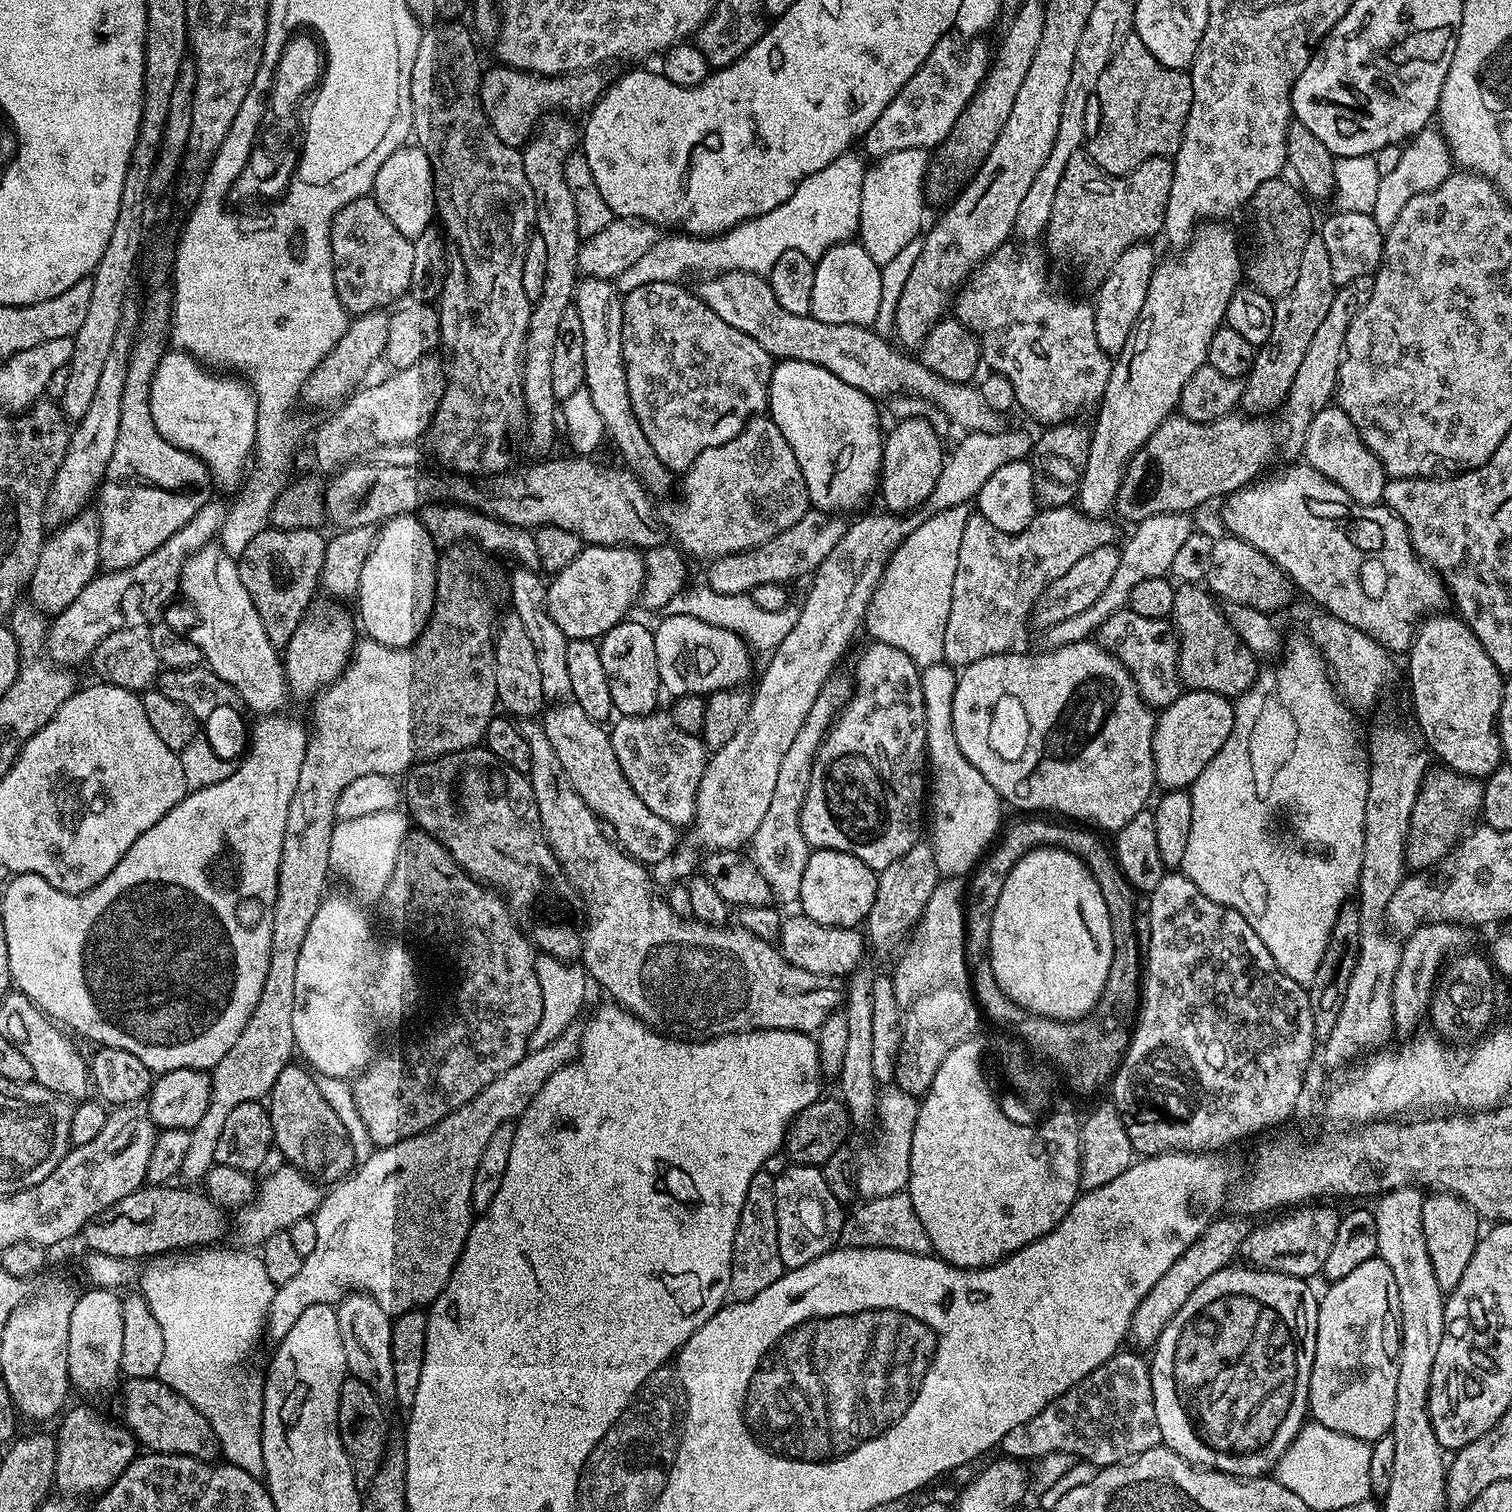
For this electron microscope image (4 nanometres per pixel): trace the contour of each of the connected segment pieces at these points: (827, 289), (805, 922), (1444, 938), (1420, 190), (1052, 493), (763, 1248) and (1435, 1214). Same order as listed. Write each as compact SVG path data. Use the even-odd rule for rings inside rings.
M859 242L835 244L826 250L824 257L816 261L812 315L827 324L875 325L878 306L882 302L880 269L881 265L866 254Z
M795 915L785 917L780 925L778 947L785 960L796 968L829 978L844 978L856 971L863 961L861 958L866 945L865 937L859 929L822 926L806 915Z
M1429 922L1429 923L1420 925L1419 928L1415 928L1415 930L1412 932L1411 936L1407 937L1407 939L1405 939L1403 941L1402 950L1401 950L1401 964L1398 966L1397 973L1394 976L1394 984L1393 984L1393 1020L1392 1020L1392 1022L1393 1022L1395 1031L1397 1033L1399 1033L1399 1031L1400 1031L1400 1032L1408 1032L1408 1033L1404 1033L1404 1034L1412 1034L1412 1033L1415 1033L1417 1031L1417 1029L1419 1029L1416 1027L1419 1026L1420 1019L1422 1019L1423 1016L1425 1019L1426 1013L1429 1011L1429 1008L1430 1008L1430 1005L1432 1002L1432 990L1433 990L1433 988L1436 987L1436 985L1438 983L1438 977L1440 975L1441 968L1444 967L1444 965L1445 965L1446 961L1449 959L1449 957L1451 957L1453 954L1459 953L1461 951L1461 949L1463 949L1465 947L1464 932L1465 932L1465 929L1463 927L1461 927L1461 925L1459 925L1459 924L1453 924L1451 922Z
M1436 126L1423 128L1417 136L1413 136L1403 145L1402 158L1398 158L1392 173L1380 177L1378 195L1371 213L1374 222L1378 222L1382 230L1394 226L1394 221L1398 214L1402 214L1402 209L1405 208L1406 202L1410 202L1410 198L1418 198L1418 194L1426 194L1442 186L1442 182L1446 182L1446 178L1452 175L1453 171L1452 155L1443 132Z
M1065 422L1045 427L1039 437L1035 437L1030 453L1032 465L1032 477L1034 478L1034 494L1036 503L1041 509L1046 508L1067 508L1079 497L1082 474L1086 470L1086 458L1090 454L1090 442L1092 441L1092 429L1086 423Z
M761 1170L750 1178L750 1186L746 1186L746 1202L742 1202L742 1214L738 1218L738 1230L734 1234L732 1243L732 1269L730 1270L730 1282L728 1283L728 1296L733 1301L753 1300L770 1282L774 1282L783 1276L786 1269L782 1258L778 1254L778 1214L774 1202L774 1186L776 1176L768 1173L768 1170Z
M1432 1192L1425 1195L1422 1206L1422 1234L1426 1240L1426 1254L1430 1256L1430 1266L1434 1266L1434 1278L1438 1278L1438 1286L1445 1294L1451 1292L1461 1281L1462 1274L1470 1263L1470 1257L1474 1255L1476 1243L1482 1235L1480 1224L1482 1225L1481 1217L1459 1196L1451 1196L1449 1192Z

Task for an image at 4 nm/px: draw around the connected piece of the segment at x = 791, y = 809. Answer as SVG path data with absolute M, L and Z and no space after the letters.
M829 678L818 690L818 698L814 698L814 706L810 706L810 714L806 722L802 722L802 730L786 750L782 758L782 766L778 769L778 783L774 786L774 795L770 798L770 807L766 810L766 818L762 818L762 826L753 834L750 841L750 858L756 868L766 878L771 887L773 897L786 904L797 903L800 899L802 874L805 873L806 863L812 853L812 849L802 834L800 815L802 814L802 802L806 798L806 790L810 786L810 774L816 761L816 752L820 744L827 736L828 731L836 722L845 704L848 703L853 685L847 679L836 680Z

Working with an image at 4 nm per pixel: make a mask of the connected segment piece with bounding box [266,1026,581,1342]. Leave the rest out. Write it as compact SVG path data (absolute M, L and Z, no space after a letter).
M579 1027L567 1028L554 1042L542 1046L542 1050L537 1052L529 1051L528 1055L522 1057L518 1063L510 1066L510 1070L506 1070L506 1074L498 1074L498 1078L494 1078L494 1082L490 1082L490 1086L486 1086L486 1090L482 1090L477 1096L470 1098L470 1102L466 1102L466 1106L454 1110L446 1118L442 1118L442 1122L438 1122L433 1128L428 1128L416 1136L406 1138L394 1146L376 1148L366 1162L357 1165L355 1170L349 1172L343 1180L338 1180L331 1185L321 1195L320 1205L317 1206L314 1213L314 1226L318 1230L318 1239L316 1239L314 1251L304 1258L301 1268L298 1269L298 1274L294 1274L294 1278L290 1278L290 1282L277 1287L274 1298L270 1302L266 1321L267 1339L270 1338L272 1342L279 1342L284 1338L287 1331L290 1330L290 1326L294 1326L298 1314L302 1310L306 1310L306 1306L314 1306L315 1304L331 1304L335 1306L349 1292L365 1292L370 1298L374 1298L374 1302L378 1302L378 1306L382 1306L382 1310L386 1310L388 1316L393 1318L401 1316L403 1312L415 1312L423 1309L431 1304L433 1300L437 1300L442 1294L442 1290L448 1285L448 1279L454 1270L454 1266L460 1261L464 1243L472 1229L474 1213L470 1202L470 1194L474 1182L474 1170L478 1166L478 1158L482 1158L482 1150L486 1150L486 1142L490 1142L490 1134L494 1134L494 1130L498 1130L498 1126L519 1120L520 1115L526 1110L526 1106L530 1106L534 1094L538 1094L538 1090L542 1090L546 1078L550 1078L550 1074L557 1072L564 1064L570 1064L576 1059L580 1046L580 1033L581 1029Z

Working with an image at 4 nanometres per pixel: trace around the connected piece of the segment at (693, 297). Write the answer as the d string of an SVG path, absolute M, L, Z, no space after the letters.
M650 282L650 286L638 286L624 296L622 318L622 354L626 372L650 374L650 378L670 378L674 398L680 398L680 408L692 408L700 400L700 428L698 420L676 420L680 428L648 428L644 420L644 404L652 408L652 400L644 396L656 396L656 392L636 392L632 376L627 378L631 408L639 420L640 428L654 446L659 460L673 472L687 471L706 449L713 449L722 442L734 438L753 416L761 415L768 407L768 391L774 367L774 357L750 334L734 330L730 322L722 322L695 291L688 292L676 282Z

